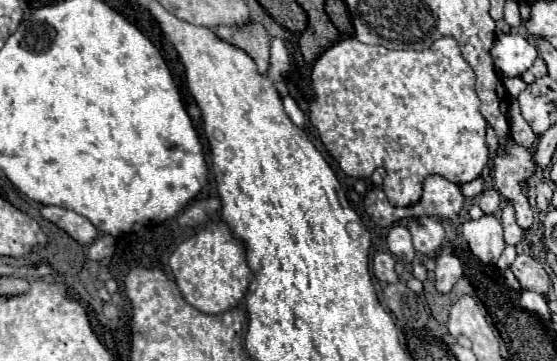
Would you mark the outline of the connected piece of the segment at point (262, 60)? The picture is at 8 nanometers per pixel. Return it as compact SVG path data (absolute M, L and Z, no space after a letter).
M248 21L246 25L220 25L216 27L216 35L242 51L246 51L258 65L260 73L266 73L270 61L270 35L264 25L258 21Z

